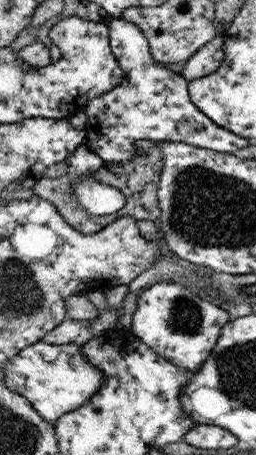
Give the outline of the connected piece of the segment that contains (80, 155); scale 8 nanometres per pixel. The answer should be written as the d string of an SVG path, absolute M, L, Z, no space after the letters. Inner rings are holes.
M87 144L72 153L68 162L69 174L76 179L76 203L85 207L89 214L113 215L128 205L128 195L121 188L96 179L96 171L107 161Z

